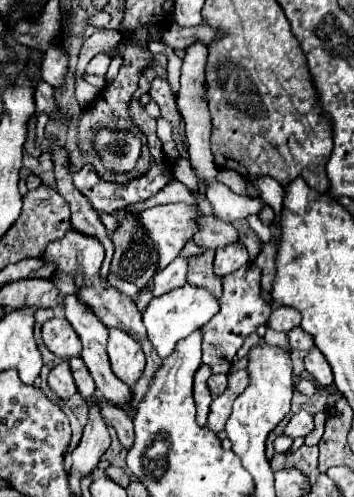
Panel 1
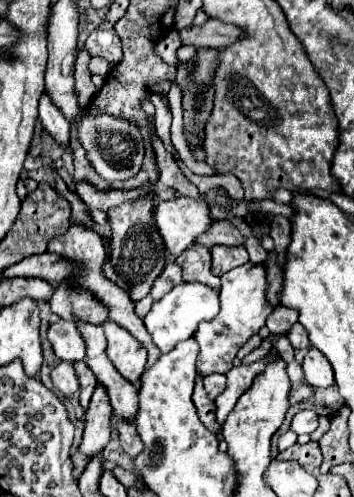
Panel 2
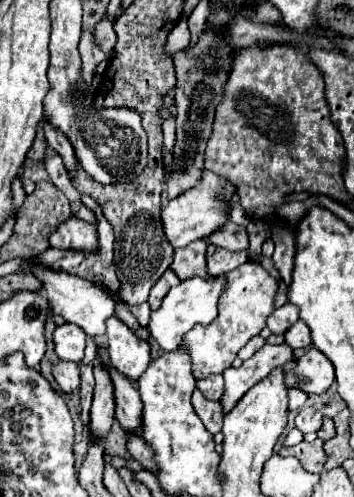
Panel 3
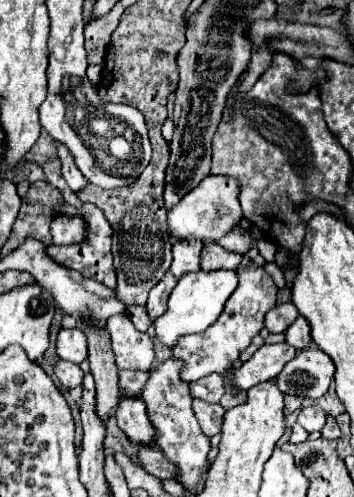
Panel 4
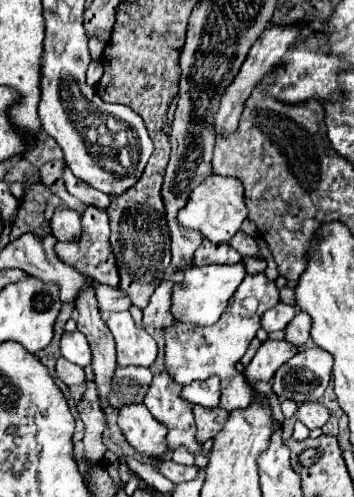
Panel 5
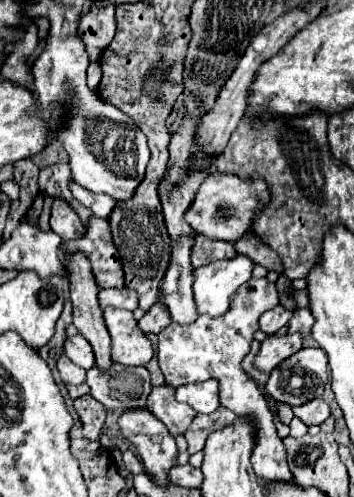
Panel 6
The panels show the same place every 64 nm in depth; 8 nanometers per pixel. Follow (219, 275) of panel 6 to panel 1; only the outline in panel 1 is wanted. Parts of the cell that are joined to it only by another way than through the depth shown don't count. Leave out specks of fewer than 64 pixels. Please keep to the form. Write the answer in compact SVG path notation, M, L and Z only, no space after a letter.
M184 284L160 298L152 298L152 302L148 304L142 318L144 318L144 326L148 330L148 340L152 342L152 346L160 354L160 358L166 358L174 350L178 340L184 340L190 332L194 332L196 328L202 328L206 322L212 320L212 316L218 310L220 310L218 298L212 296L206 288Z

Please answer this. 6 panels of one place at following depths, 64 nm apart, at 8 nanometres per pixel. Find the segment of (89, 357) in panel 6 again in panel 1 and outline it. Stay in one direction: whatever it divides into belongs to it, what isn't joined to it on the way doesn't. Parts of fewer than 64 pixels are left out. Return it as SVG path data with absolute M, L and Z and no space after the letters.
M62 316L44 322L42 338L44 338L44 344L48 346L48 350L60 358L68 360L72 356L80 356L80 352L82 352L78 334L74 332L72 324Z

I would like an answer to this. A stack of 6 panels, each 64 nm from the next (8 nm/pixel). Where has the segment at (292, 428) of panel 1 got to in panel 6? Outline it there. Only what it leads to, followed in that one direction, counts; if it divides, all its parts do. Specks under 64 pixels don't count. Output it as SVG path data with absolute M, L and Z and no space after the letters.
M318 398L318 400L310 400L302 406L294 408L294 416L300 418L306 426L314 426L314 424L322 424L328 416L330 416L330 406Z

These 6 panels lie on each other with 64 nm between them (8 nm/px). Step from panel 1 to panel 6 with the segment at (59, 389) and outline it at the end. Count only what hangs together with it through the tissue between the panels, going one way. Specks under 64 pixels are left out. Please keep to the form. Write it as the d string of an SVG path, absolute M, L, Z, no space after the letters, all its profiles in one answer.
M62 354L58 358L58 370L60 370L60 376L62 376L64 384L82 384L86 380L86 370L72 364L66 354Z

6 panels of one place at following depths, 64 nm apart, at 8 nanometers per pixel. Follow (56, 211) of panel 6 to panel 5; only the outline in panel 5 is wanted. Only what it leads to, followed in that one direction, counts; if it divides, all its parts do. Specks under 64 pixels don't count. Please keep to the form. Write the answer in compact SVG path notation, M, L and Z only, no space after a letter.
M66 206L56 208L52 220L50 220L52 234L60 242L72 242L82 236L82 224L80 224L80 214L68 210Z

